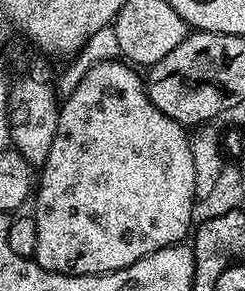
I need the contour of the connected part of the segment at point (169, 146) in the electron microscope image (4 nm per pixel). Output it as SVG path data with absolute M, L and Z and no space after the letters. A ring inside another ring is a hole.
M122 60L101 62L91 66L83 78L69 91L70 94L61 103L56 124L56 140L52 140L52 152L48 152L48 160L40 168L40 181L36 186L36 197L33 199L32 217L36 220L36 252L34 261L41 264L53 274L111 274L120 268L128 268L128 264L136 264L144 256L156 252L165 246L172 246L183 241L186 233L192 230L195 221L194 204L196 201L196 168L193 166L191 135L187 127L176 120L164 116L156 104L146 95L146 83L143 75L133 65Z

